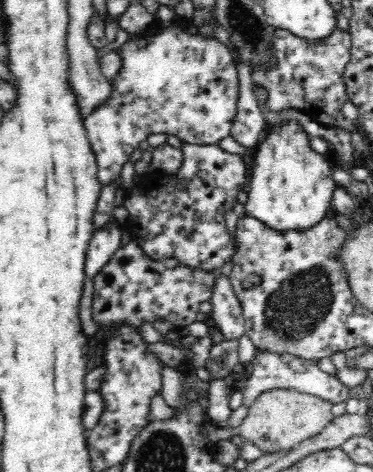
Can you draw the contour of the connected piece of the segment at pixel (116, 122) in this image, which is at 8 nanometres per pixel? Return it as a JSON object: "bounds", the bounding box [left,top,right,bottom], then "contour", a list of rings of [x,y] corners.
{"bounds":[85,16,240,187],"contour":[[[178,16],[169,23],[161,23],[155,18],[148,27],[130,34],[129,40],[115,51],[121,55],[122,65],[109,82],[113,83],[109,97],[85,118],[85,130],[97,156],[99,182],[105,187],[120,183],[123,165],[153,133],[174,135],[181,142],[197,146],[218,145],[221,139],[231,135],[239,105],[240,81],[235,54],[221,39],[213,34],[198,33],[192,22],[187,23]]]}

